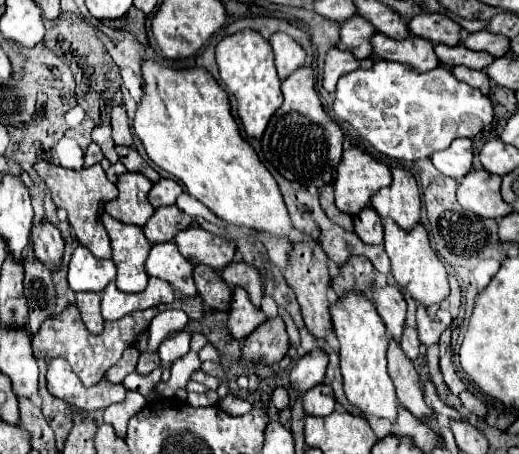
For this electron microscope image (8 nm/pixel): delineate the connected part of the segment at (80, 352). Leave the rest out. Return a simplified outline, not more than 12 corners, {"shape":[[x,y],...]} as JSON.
{"shape":[[70,303],[32,337],[36,359],[62,357],[84,387],[98,385],[158,307],[90,335]]}

